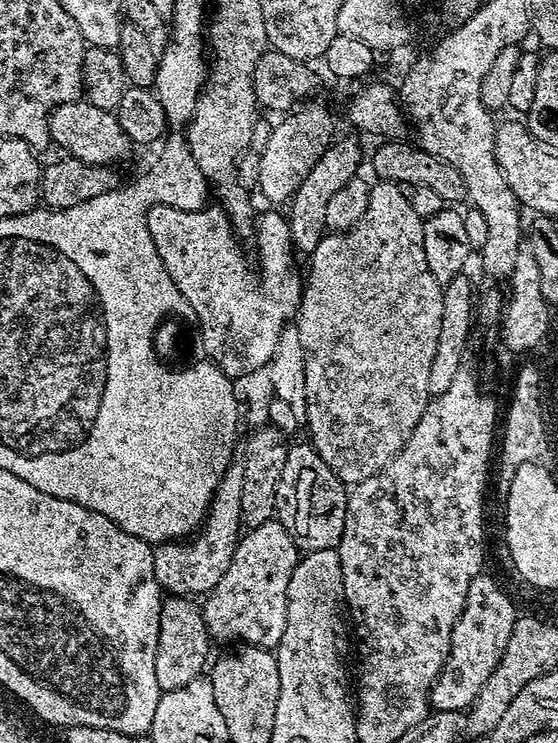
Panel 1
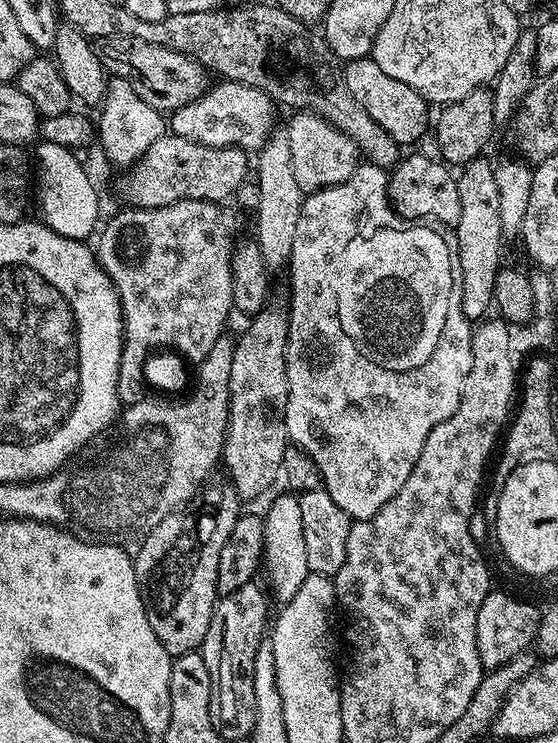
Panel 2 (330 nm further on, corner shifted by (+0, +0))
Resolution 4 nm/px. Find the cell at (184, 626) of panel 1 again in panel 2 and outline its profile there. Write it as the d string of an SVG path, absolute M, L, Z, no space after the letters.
M209 483L199 493L198 500L216 507L212 516L200 516L195 520L188 510L171 512L139 541L140 553L134 556L136 575L146 589L146 604L150 609L148 621L154 634L158 634L158 642L162 642L173 658L197 651L208 631L214 628L218 558L238 519L238 512L235 512L238 497L231 483L223 483Z

